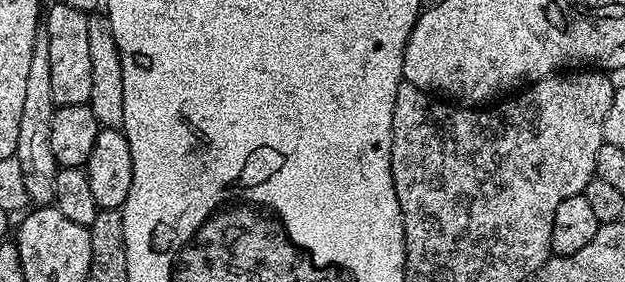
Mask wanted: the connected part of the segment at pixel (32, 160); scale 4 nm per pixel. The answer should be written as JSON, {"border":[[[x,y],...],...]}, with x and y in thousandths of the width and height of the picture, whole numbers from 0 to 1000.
{"border":[[[61,121],[50,195],[50,248],[43,270],[43,319],[37,355],[37,415],[30,415],[30,500],[26,564],[37,599],[37,649],[43,656],[48,723],[78,727],[88,699],[88,628],[93,613],[88,543],[82,543],[82,415],[88,369],[82,344],[82,202],[72,121]]]}

